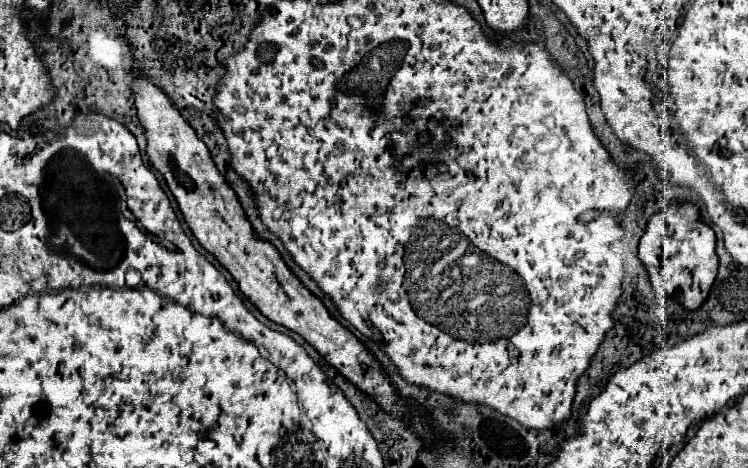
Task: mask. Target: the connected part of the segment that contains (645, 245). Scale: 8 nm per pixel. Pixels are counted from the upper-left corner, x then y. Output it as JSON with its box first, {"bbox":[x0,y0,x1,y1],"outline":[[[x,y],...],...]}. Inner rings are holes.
{"bbox":[638,204,718,310],"outline":[[[670,204],[662,212],[654,214],[648,222],[644,236],[640,238],[638,258],[644,264],[652,290],[658,298],[658,288],[666,288],[666,294],[672,296],[686,310],[698,310],[716,280],[718,258],[714,252],[716,234],[710,226],[700,222],[698,208],[694,204]]]}

